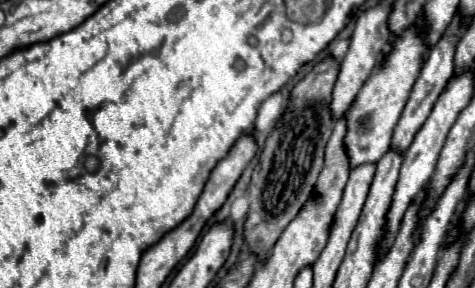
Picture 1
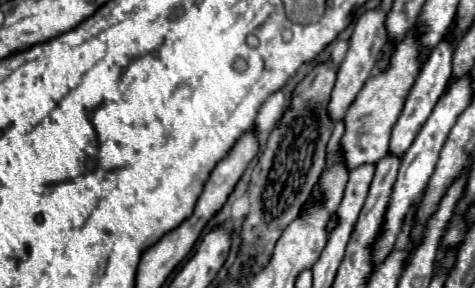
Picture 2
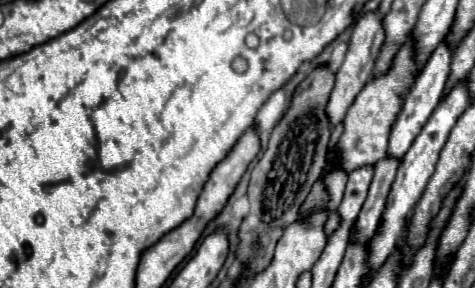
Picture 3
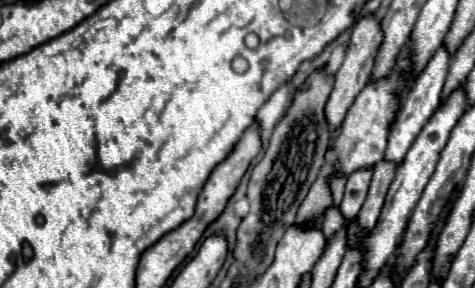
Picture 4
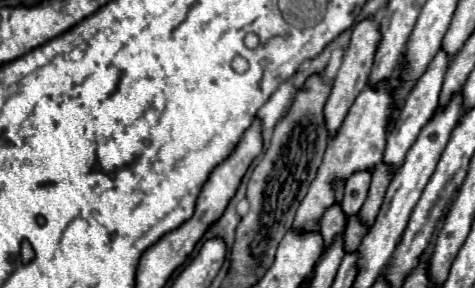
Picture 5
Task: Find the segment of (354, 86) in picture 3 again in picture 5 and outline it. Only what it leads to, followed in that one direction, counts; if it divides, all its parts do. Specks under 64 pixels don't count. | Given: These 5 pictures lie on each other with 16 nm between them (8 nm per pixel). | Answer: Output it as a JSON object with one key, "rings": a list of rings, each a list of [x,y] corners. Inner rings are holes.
{"rings":[[[370,18],[362,20],[362,22],[358,22],[354,26],[350,46],[348,46],[348,50],[344,54],[342,66],[340,66],[340,70],[336,74],[334,84],[332,84],[332,92],[328,96],[328,104],[324,106],[324,120],[328,120],[328,132],[330,132],[330,136],[334,136],[338,132],[338,128],[344,122],[344,116],[348,114],[348,108],[352,106],[352,102],[356,100],[356,96],[368,86],[368,74],[370,74],[370,68],[372,68],[372,60],[374,60],[378,42],[380,42],[380,30],[376,28],[376,24]]]}

